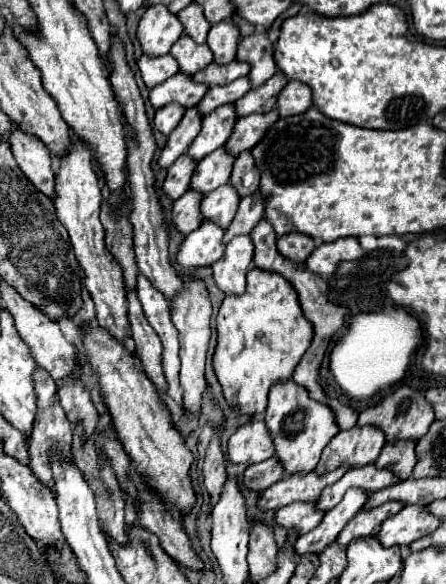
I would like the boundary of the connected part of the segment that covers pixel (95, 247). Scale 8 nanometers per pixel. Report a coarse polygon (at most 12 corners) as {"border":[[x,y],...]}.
{"border":[[81,141],[61,159],[55,207],[99,327],[131,339],[123,271],[105,245],[99,177]]}

